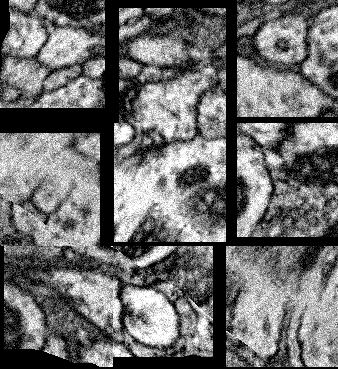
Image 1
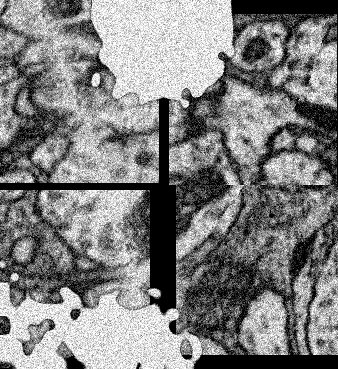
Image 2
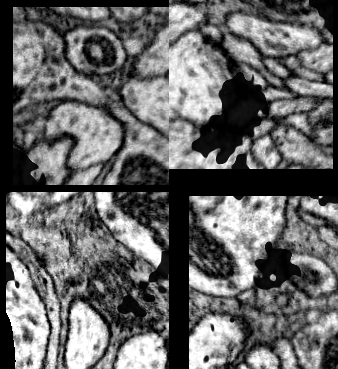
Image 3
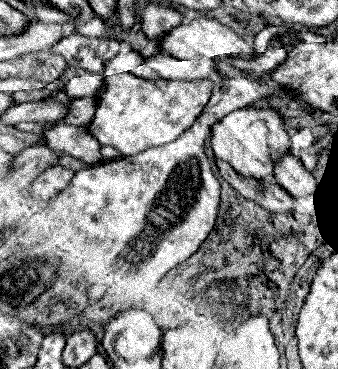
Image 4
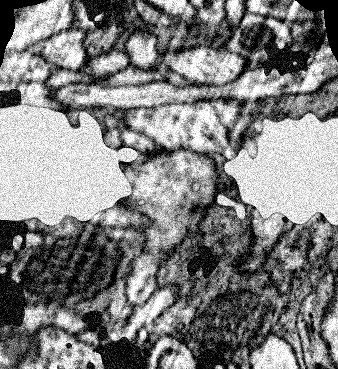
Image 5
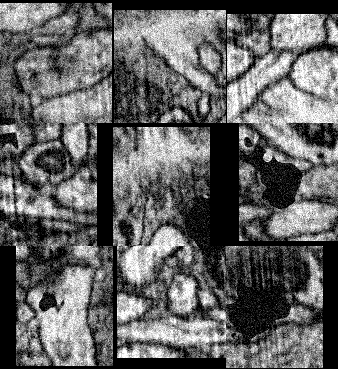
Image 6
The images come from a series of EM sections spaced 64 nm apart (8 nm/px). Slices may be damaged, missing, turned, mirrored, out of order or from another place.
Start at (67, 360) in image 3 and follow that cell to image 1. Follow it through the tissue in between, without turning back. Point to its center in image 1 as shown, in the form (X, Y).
(257, 314)

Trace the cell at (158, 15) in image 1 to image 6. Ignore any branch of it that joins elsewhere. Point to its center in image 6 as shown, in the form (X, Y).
(183, 290)

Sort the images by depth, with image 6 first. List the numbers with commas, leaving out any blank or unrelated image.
6, 5, 4, 3, 2, 1

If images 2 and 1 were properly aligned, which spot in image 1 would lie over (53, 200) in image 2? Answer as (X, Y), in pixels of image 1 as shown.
(68, 231)

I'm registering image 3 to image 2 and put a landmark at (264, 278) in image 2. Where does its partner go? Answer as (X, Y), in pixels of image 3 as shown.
(82, 275)

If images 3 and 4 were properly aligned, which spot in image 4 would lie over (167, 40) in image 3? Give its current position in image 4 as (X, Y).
(207, 30)

